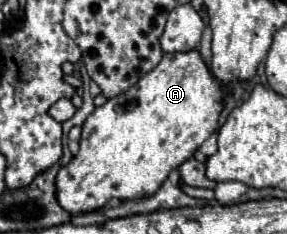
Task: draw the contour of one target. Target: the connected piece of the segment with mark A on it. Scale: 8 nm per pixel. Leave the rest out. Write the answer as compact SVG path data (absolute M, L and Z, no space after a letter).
M199 51L167 53L167 55L163 55L163 59L159 61L159 65L157 65L153 71L149 71L143 79L139 79L137 85L133 85L127 93L109 99L103 107L97 107L97 109L85 119L85 123L83 123L83 127L81 127L79 153L77 153L67 165L63 165L63 167L59 169L57 179L55 179L55 195L57 195L57 199L59 199L59 205L61 205L69 215L77 217L77 215L85 215L85 213L93 213L93 211L97 211L97 209L103 209L111 199L127 201L127 199L143 199L143 197L153 195L153 193L161 187L161 183L169 177L169 173L175 171L175 169L179 167L179 163L185 163L185 161L201 147L201 143L217 129L217 119L219 119L221 109L223 109L223 97L225 97L223 89L225 89L225 87L211 75L211 71L207 69L207 65L203 63Z

